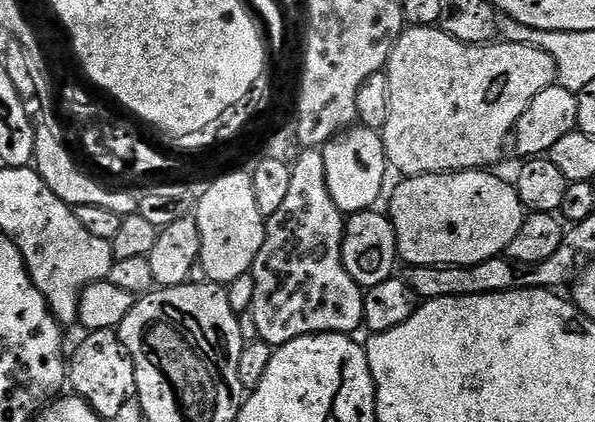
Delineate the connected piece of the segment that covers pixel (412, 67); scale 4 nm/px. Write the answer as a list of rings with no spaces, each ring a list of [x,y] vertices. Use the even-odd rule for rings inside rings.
[[[408,26],[401,32],[392,47],[392,53],[388,59],[388,81],[390,82],[390,118],[386,118],[386,126],[382,129],[384,137],[384,152],[388,156],[389,165],[401,173],[401,177],[425,176],[426,174],[438,174],[439,172],[470,172],[473,170],[488,170],[500,160],[504,152],[504,143],[509,143],[515,126],[527,107],[541,92],[557,83],[556,66],[554,58],[550,54],[532,45],[518,45],[505,42],[493,42],[491,44],[467,44],[458,42],[450,34],[446,34],[439,26]]]

